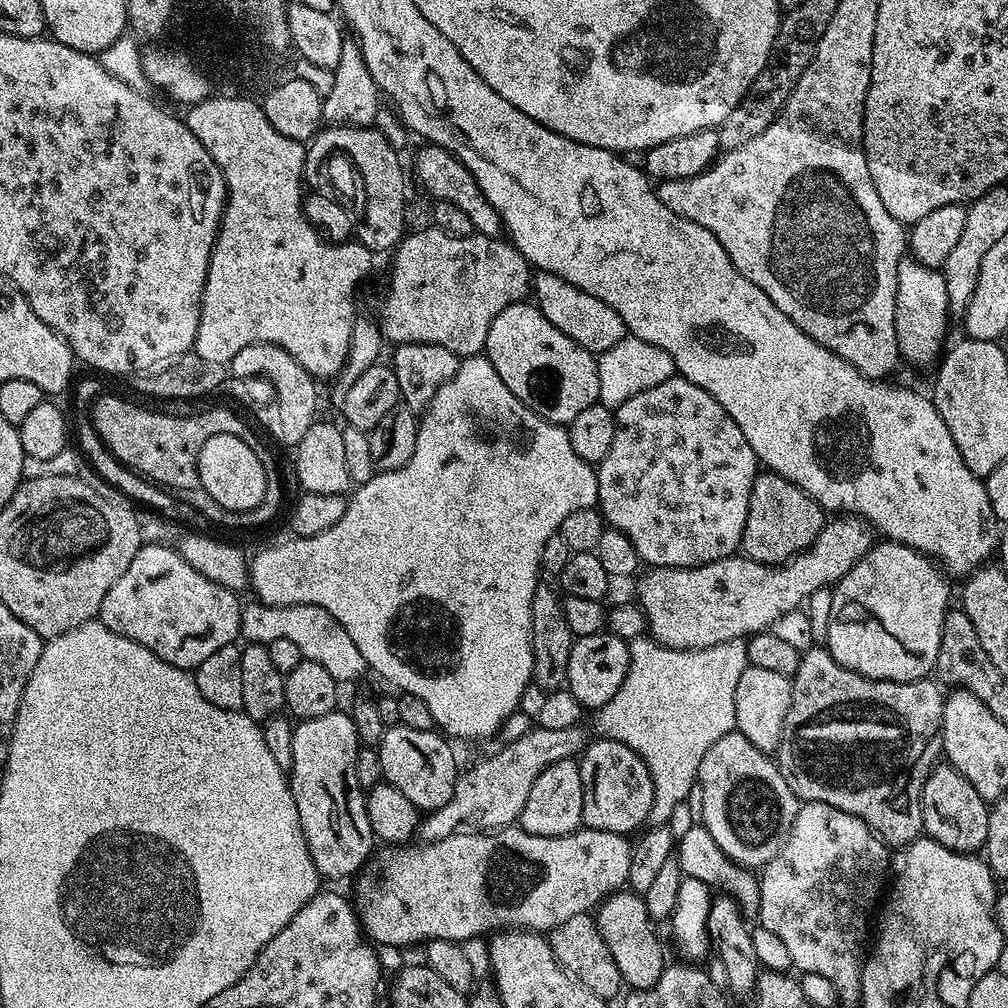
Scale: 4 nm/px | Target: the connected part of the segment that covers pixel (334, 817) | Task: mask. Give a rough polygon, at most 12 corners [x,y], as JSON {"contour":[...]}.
{"contour":[[343,710],[299,721],[290,787],[325,881],[373,855]]}

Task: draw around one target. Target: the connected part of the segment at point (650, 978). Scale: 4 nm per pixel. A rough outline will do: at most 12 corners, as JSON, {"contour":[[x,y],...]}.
{"contour":[[617,890],[595,909],[625,985],[666,967],[643,895]]}

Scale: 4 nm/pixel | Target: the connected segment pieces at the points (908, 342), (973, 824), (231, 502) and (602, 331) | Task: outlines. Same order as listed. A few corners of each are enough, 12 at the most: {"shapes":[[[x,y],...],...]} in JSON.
{"shapes":[[[900,261],[896,337],[920,368],[945,351],[944,273]],[[937,763],[922,790],[924,832],[976,854],[990,808],[957,768]],[[214,434],[198,454],[200,487],[228,512],[266,492],[258,454],[241,436]],[[537,271],[531,295],[566,338],[599,354],[622,342],[602,298]]]}

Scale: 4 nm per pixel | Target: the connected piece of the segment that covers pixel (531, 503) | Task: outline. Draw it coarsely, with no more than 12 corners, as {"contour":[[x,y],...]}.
{"contour":[[465,356],[410,462],[250,560],[453,741],[532,684],[596,468]]}

